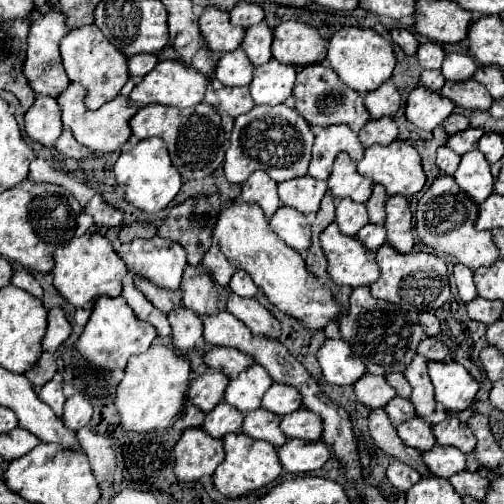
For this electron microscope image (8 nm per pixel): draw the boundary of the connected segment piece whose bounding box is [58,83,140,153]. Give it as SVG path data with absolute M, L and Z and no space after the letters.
M70 83L70 87L58 97L58 105L62 109L62 123L64 123L64 127L72 131L74 139L80 145L88 147L94 153L112 153L112 151L118 151L130 139L130 135L132 135L130 119L140 109L138 103L130 103L128 97L118 95L116 99L112 99L106 105L102 105L100 109L90 111L84 105L84 97L86 97L86 89L82 85L78 85L78 83Z

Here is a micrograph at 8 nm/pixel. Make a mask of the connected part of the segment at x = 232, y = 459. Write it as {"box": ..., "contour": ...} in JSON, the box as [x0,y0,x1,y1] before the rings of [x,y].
{"box":[212,433,282,499],"contour":[[[234,433],[234,435],[226,435],[224,451],[226,451],[226,459],[216,469],[212,479],[214,479],[216,489],[226,497],[232,497],[232,499],[244,497],[244,495],[252,493],[252,491],[272,483],[282,471],[278,453],[276,453],[274,445],[270,445],[268,441],[258,441],[258,439],[252,439],[252,437],[244,435],[244,433]]]}

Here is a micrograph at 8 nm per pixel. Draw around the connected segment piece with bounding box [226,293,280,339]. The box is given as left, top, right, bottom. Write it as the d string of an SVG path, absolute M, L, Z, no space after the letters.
M234 293L228 295L228 303L226 303L226 309L236 315L250 331L254 331L256 335L266 335L266 337L272 337L272 339L278 339L280 335L280 323L272 317L272 313L260 305L258 301L254 299L244 299L244 297L238 297Z

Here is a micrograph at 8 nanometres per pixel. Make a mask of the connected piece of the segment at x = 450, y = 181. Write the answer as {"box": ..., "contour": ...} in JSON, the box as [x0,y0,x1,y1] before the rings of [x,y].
{"box":[416,175,500,271],"contour":[[[440,175],[418,201],[416,231],[424,245],[432,247],[436,253],[452,255],[458,263],[462,263],[474,271],[478,267],[494,265],[494,261],[498,261],[498,257],[500,257],[500,251],[494,245],[490,231],[474,229],[476,217],[478,217],[476,203],[466,193],[460,191],[454,177]]]}

